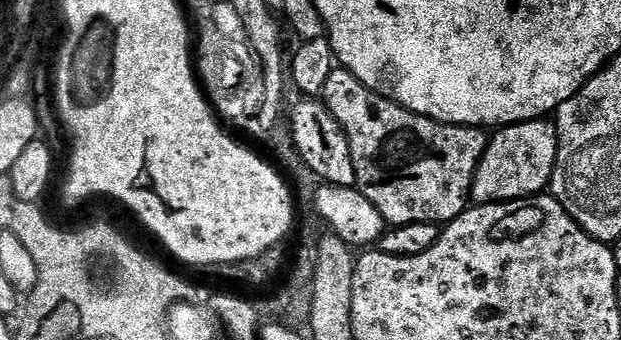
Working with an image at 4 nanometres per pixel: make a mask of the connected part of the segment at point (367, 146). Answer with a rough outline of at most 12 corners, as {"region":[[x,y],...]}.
{"region":[[344,65],[323,99],[391,225],[458,219],[490,136]]}

